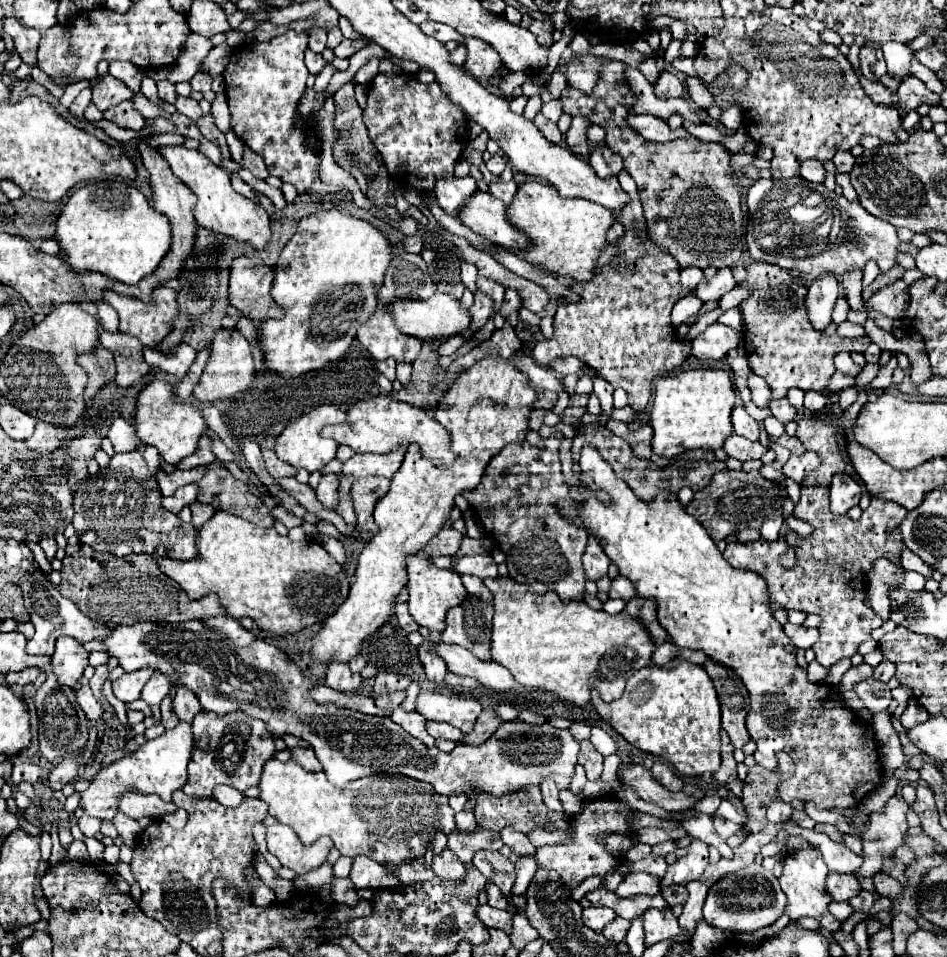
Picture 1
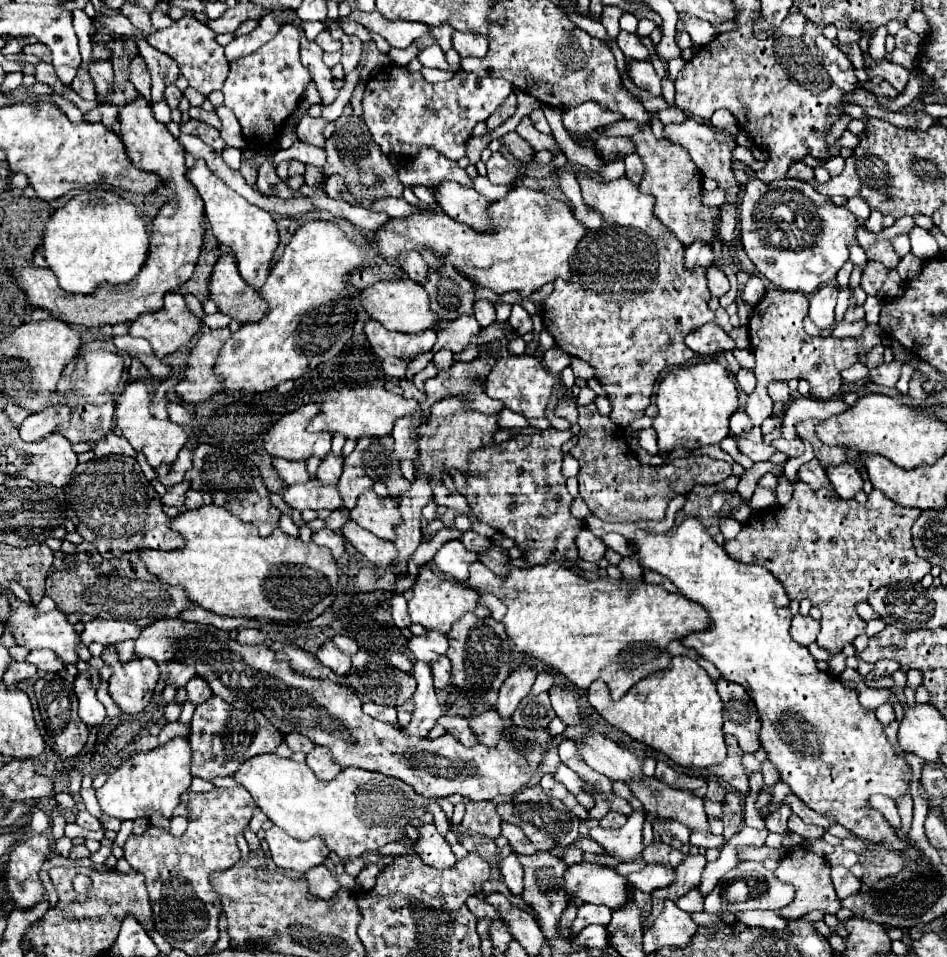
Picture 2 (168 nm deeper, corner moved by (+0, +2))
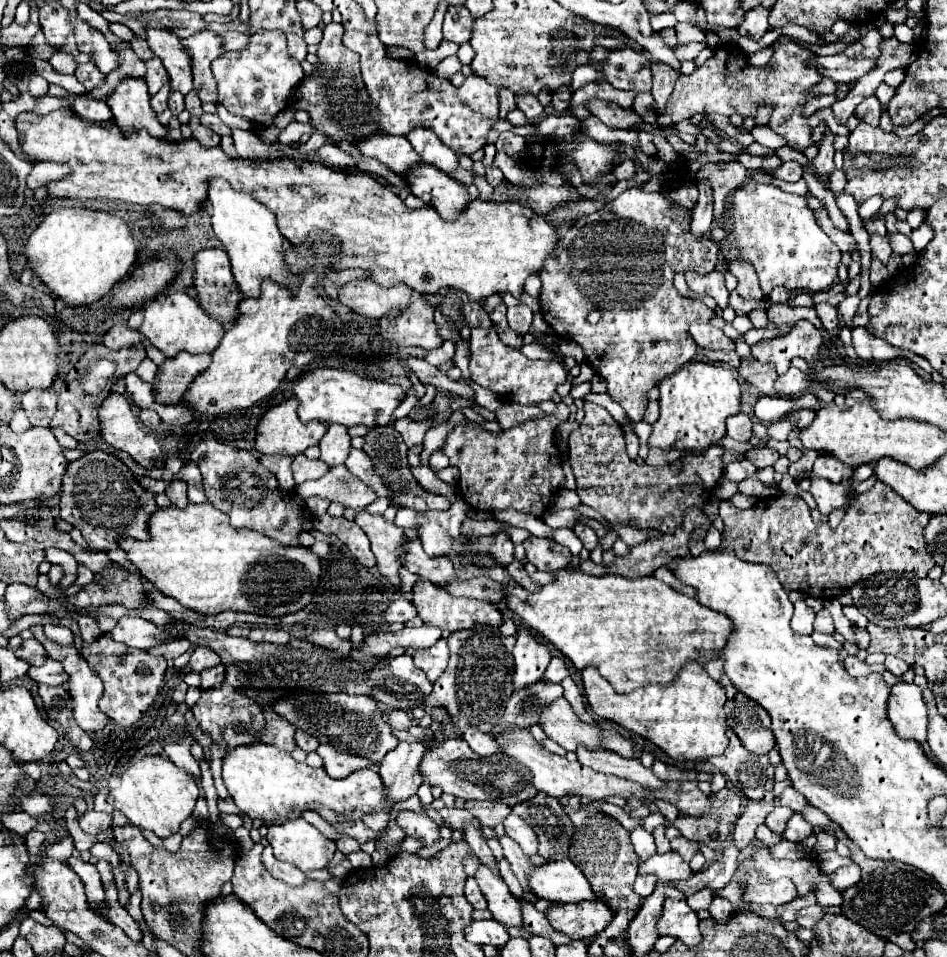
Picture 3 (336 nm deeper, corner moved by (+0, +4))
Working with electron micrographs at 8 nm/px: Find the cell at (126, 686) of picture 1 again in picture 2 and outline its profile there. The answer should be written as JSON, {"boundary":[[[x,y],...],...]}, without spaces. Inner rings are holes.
{"boundary":[[[114,645],[106,646],[101,654],[105,664],[113,668],[109,678],[109,696],[123,714],[139,714],[153,698],[159,680],[159,666],[149,658],[135,658],[121,664]]]}

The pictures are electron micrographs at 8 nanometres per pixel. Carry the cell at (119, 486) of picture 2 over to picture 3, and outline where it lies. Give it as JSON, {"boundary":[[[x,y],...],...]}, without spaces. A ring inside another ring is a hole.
{"boundary":[[[91,450],[83,458],[71,462],[67,466],[63,486],[61,486],[59,508],[61,508],[61,518],[81,530],[89,548],[103,550],[103,552],[119,548],[119,538],[125,538],[125,536],[131,536],[135,540],[149,540],[149,526],[147,524],[149,524],[149,518],[153,516],[153,512],[159,510],[159,506],[155,502],[155,494],[145,490],[139,484],[137,476],[115,454],[109,454],[103,450]]]}

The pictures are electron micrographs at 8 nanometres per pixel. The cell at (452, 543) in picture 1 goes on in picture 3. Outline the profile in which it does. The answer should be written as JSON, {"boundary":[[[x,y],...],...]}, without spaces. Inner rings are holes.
{"boundary":[[[505,532],[493,534],[491,554],[493,554],[493,562],[501,562],[505,566],[513,562],[513,542],[509,540],[509,536]]]}

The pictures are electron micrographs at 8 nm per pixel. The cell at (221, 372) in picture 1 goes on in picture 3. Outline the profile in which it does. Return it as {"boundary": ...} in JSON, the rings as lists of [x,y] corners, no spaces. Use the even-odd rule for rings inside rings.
{"boundary":[[[181,352],[175,358],[169,358],[157,372],[157,380],[153,386],[155,400],[159,404],[179,404],[189,384],[209,364],[211,364],[211,352],[207,354]]]}

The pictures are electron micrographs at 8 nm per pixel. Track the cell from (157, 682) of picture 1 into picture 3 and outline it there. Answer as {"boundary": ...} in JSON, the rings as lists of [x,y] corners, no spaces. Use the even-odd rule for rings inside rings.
{"boundary":[[[197,646],[197,648],[193,650],[193,654],[191,654],[189,668],[191,668],[193,672],[201,672],[203,668],[217,666],[219,662],[221,662],[221,658],[219,658],[213,650],[209,650],[209,648],[205,648],[205,646]]]}

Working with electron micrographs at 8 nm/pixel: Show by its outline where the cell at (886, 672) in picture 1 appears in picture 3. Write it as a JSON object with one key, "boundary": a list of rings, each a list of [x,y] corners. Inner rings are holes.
{"boundary":[[[887,656],[887,658],[885,658],[885,668],[887,668],[893,676],[903,676],[909,666],[907,666],[903,660],[895,658],[895,656]]]}

